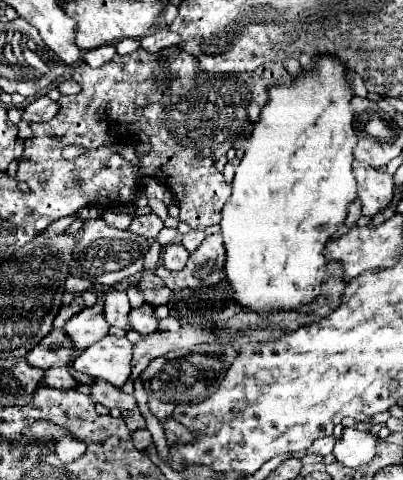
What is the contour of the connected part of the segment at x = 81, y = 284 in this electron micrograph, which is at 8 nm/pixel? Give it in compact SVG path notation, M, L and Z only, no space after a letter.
M69 277L66 280L65 292L73 293L75 296L81 295L83 292L92 288L92 281L84 277Z

